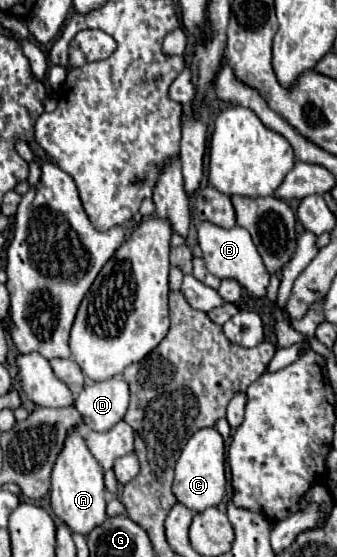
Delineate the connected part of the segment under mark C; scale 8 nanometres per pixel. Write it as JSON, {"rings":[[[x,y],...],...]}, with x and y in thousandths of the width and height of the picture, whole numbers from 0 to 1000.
{"rings":[[[641,768],[588,772],[546,801],[522,840],[510,883],[534,905],[570,919],[605,919],[623,908],[647,908],[671,887],[671,847],[665,847],[665,790]]]}

